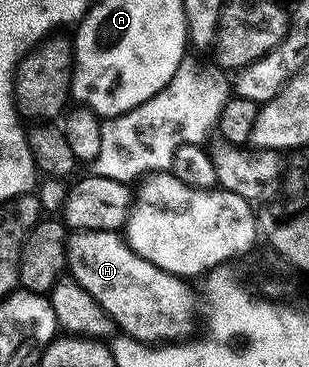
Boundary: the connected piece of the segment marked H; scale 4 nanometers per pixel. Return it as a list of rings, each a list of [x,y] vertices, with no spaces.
[[[73,231],[66,243],[68,272],[111,315],[118,330],[147,345],[185,343],[197,329],[197,297],[188,280],[176,277],[155,263],[147,263],[130,247],[120,232]]]

